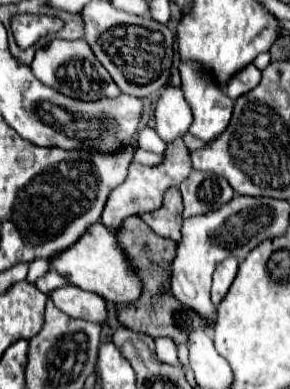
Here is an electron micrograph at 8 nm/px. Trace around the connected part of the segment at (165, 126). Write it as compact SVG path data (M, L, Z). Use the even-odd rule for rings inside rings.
M166 85L160 91L160 99L156 105L156 133L166 141L174 141L182 137L192 125L192 111L182 95L180 87Z

